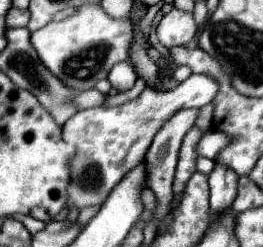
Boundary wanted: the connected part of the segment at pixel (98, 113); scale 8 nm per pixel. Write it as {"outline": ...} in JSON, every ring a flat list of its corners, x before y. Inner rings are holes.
{"outline":[[190,75,184,83,170,91,158,91,152,87,146,87,136,99,126,101,116,107,94,107,94,109,84,109,70,117,66,125,62,127,62,137,72,141,76,147,76,155,70,165,70,187,68,187,68,205,76,205,78,209,88,207,88,205,100,205,106,201,114,185,136,165,144,161,144,155,148,151,148,145,152,143,152,137,160,131,160,125,172,117,172,113,180,109,192,109,192,107,202,107,208,105,218,91,218,83,208,77,208,75]]}

